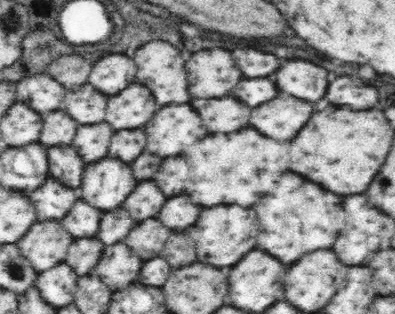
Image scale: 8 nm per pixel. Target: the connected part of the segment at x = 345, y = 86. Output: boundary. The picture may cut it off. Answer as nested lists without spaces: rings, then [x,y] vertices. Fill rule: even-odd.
[[[340,76],[330,82],[326,98],[338,106],[350,106],[352,110],[370,110],[378,102],[378,90],[372,86],[354,86],[350,76]]]

